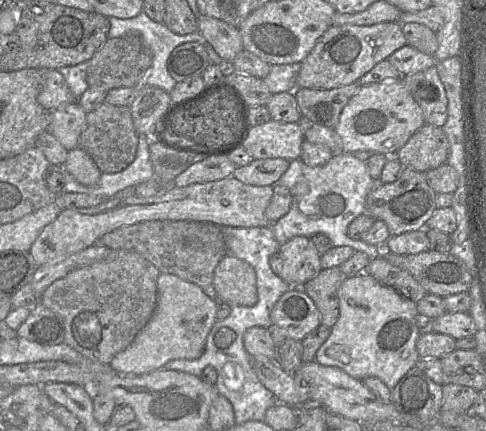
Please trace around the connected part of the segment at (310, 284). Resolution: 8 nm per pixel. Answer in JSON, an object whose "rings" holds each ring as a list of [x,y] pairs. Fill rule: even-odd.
{"rings":[[[339,267],[322,269],[304,284],[306,294],[313,300],[321,315],[321,324],[331,328],[339,318],[338,291],[347,277]]]}

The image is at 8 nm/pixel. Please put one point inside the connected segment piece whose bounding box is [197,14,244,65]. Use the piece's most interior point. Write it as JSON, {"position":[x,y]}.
{"position":[225,39]}

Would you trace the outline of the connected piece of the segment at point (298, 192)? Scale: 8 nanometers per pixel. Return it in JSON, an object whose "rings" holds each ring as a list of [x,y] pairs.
{"rings":[[[345,152],[333,156],[327,164],[317,167],[308,166],[300,159],[295,159],[290,161],[287,171],[277,183],[287,187],[292,195],[289,211],[270,224],[280,245],[296,236],[312,237],[322,233],[328,236],[333,246],[351,246],[355,251],[366,253],[370,259],[381,255],[382,248],[369,245],[362,239],[351,239],[347,234],[349,224],[366,212],[366,198],[377,184],[369,175],[366,162],[353,153]]]}

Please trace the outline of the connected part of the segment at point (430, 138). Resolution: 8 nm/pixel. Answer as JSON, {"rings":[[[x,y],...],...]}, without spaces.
{"rings":[[[424,123],[397,151],[395,157],[403,168],[427,172],[447,163],[448,152],[449,142],[443,129]]]}

